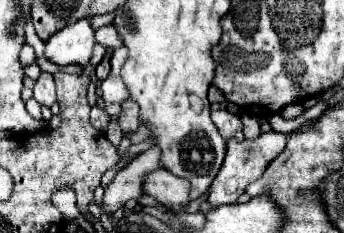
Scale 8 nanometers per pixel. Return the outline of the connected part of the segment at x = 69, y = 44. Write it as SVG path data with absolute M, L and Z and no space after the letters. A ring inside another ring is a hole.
M84 16L56 32L46 42L48 60L56 60L56 64L74 64L82 68L88 66L96 46L96 30L92 28L92 18L94 16Z

